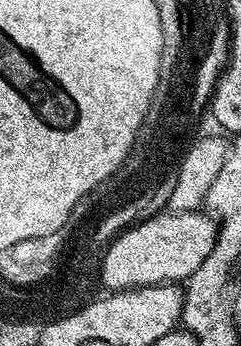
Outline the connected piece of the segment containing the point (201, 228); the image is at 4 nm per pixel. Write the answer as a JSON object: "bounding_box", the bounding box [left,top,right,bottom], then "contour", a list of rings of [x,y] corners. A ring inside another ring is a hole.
{"bounding_box":[100,211,218,291],"contour":[[[162,211],[157,215],[147,216],[145,219],[139,220],[137,223],[131,224],[125,231],[118,233],[109,244],[101,256],[100,281],[101,284],[107,285],[107,290],[121,291],[124,289],[140,289],[143,285],[165,285],[167,283],[185,282],[196,271],[196,267],[200,267],[200,263],[204,263],[208,259],[208,255],[214,246],[214,240],[218,238],[218,225],[215,218],[205,211],[195,211],[189,213],[176,213],[171,211]]]}

